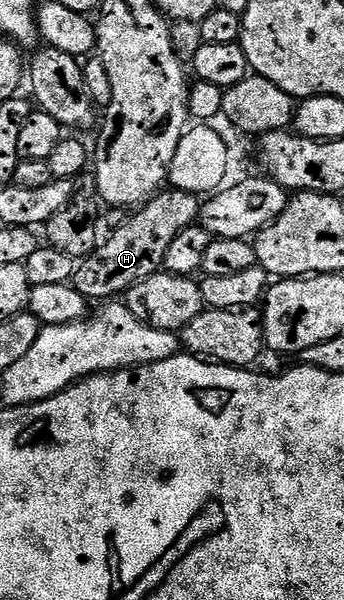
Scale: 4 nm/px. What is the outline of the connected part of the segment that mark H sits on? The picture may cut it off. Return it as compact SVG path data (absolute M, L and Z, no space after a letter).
M167 188L141 206L125 224L96 247L94 253L77 267L71 284L88 300L111 300L124 295L141 280L158 273L173 239L186 226L196 225L201 205L200 195Z

